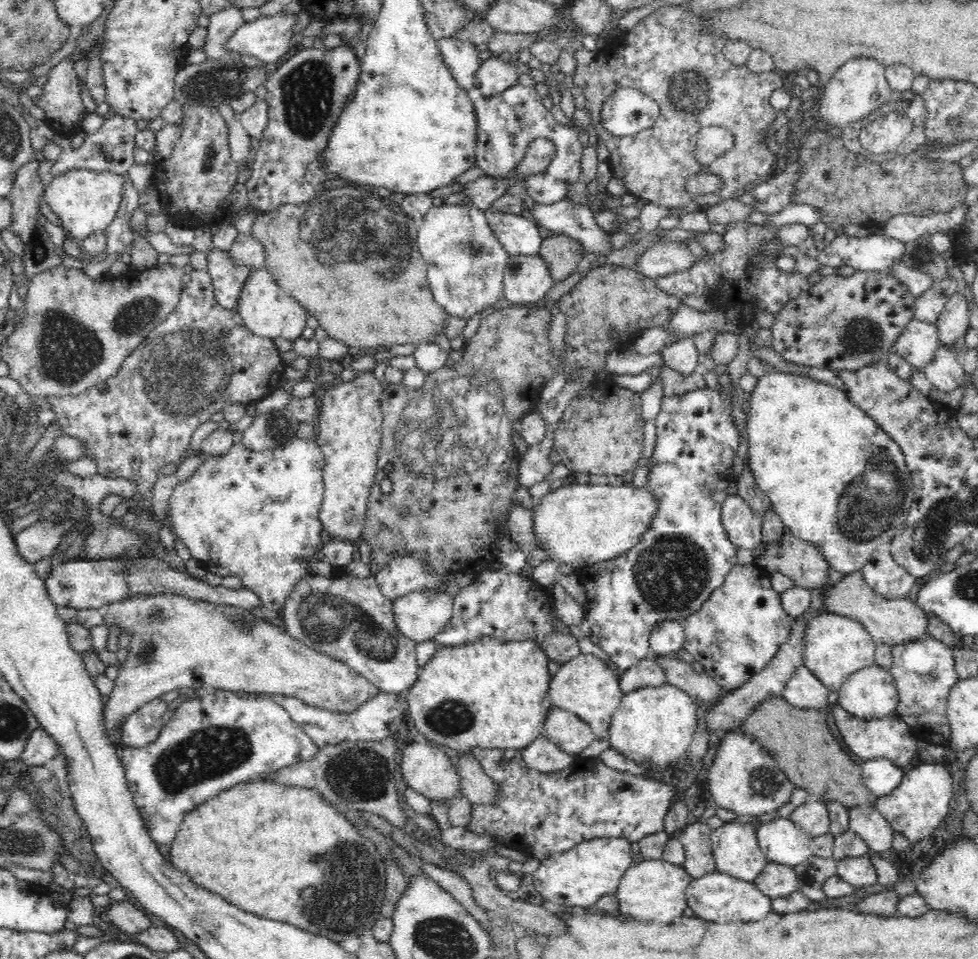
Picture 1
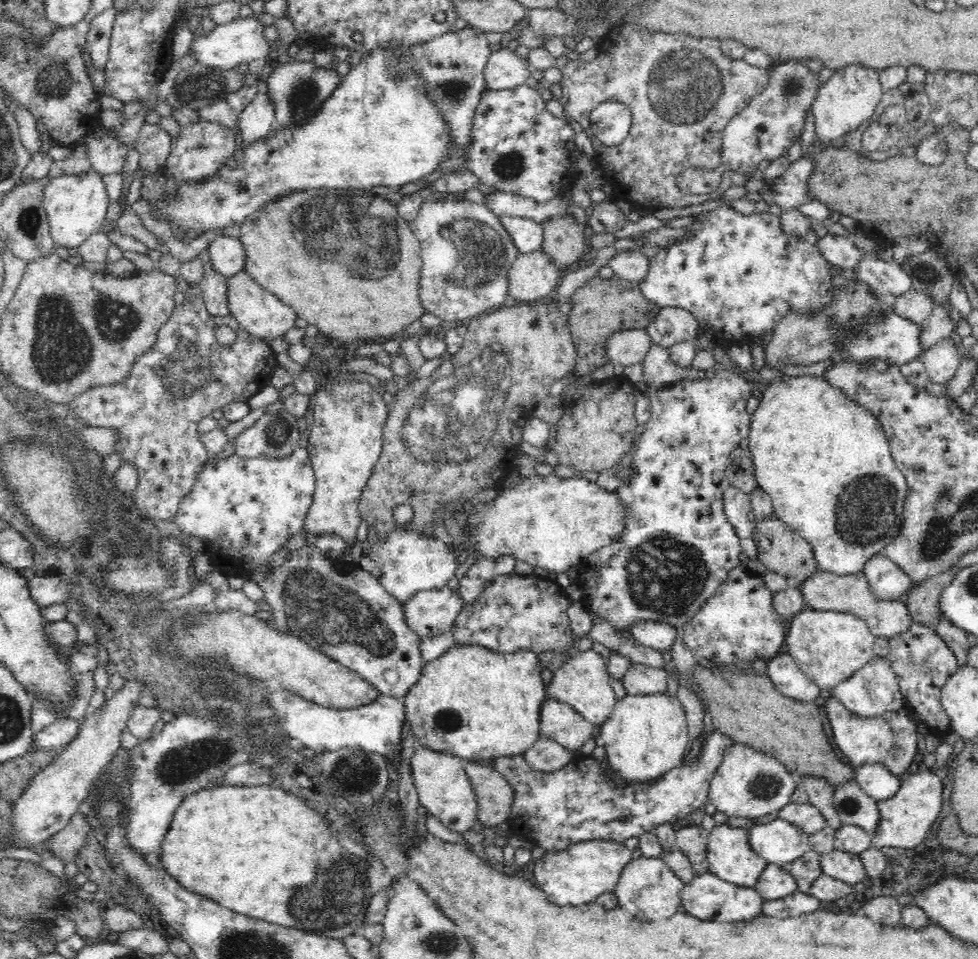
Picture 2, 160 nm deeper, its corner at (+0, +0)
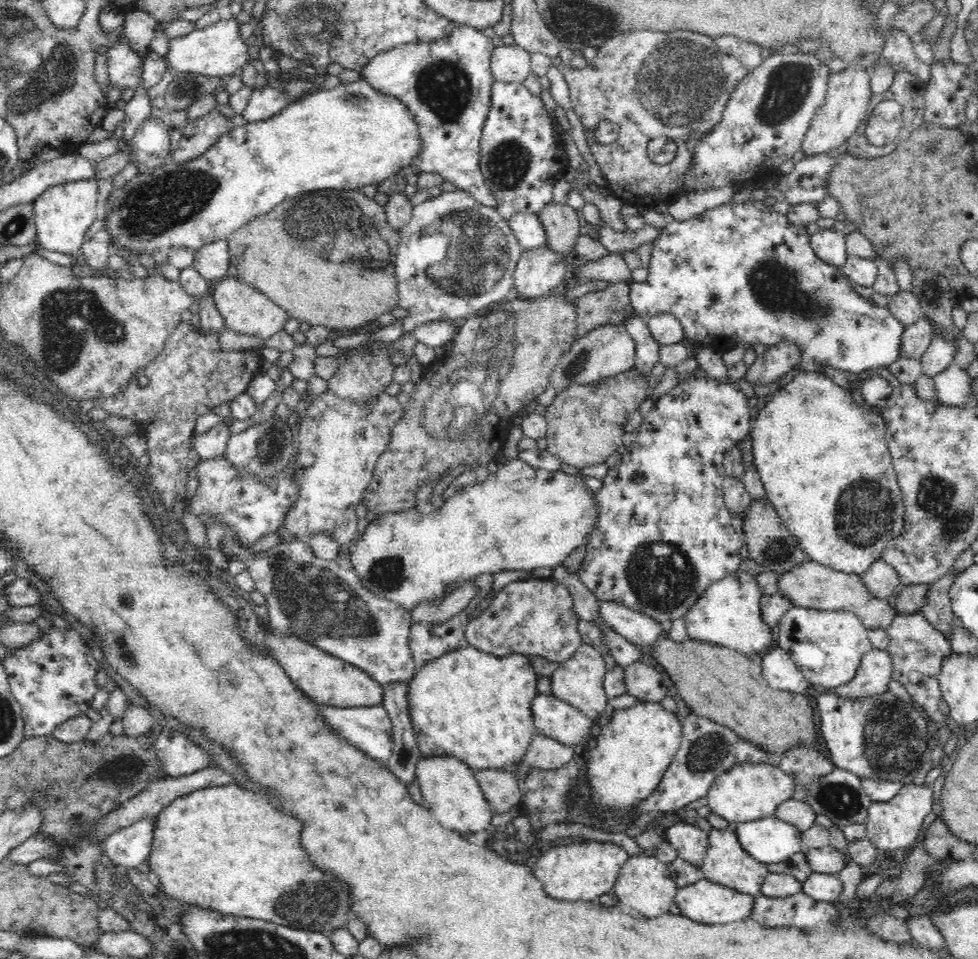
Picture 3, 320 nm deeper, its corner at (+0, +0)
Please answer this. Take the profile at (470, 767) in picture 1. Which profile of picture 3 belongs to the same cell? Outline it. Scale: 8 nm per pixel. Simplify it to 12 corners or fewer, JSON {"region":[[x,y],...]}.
{"region":[[472,770],[492,814],[508,814],[521,801],[510,771]]}

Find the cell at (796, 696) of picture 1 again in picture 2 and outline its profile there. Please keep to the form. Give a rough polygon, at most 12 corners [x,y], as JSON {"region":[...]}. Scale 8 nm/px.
{"region":[[783,651],[767,675],[784,696],[818,703],[820,687]]}

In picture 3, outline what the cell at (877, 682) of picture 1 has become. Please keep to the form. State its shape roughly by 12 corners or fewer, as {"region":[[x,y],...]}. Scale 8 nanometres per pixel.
{"region":[[873,648],[854,679],[828,691],[852,702],[890,694],[889,652]]}

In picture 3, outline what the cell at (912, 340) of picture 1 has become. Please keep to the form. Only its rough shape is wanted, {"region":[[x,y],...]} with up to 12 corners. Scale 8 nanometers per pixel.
{"region":[[762,201],[662,229],[630,299],[860,374],[906,327]]}

